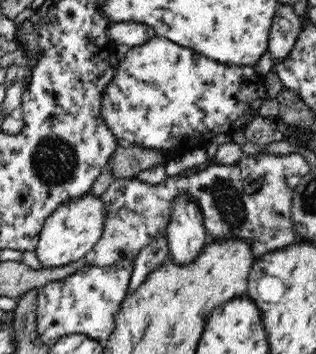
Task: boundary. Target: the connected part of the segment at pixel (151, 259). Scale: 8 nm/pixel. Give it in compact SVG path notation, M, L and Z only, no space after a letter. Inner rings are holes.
M163 234L156 238L156 241L145 246L140 254L136 256L135 260L133 260L134 268L133 272L131 272L129 288L127 288L125 299L140 287L140 284L151 271L159 268L168 260L167 252L169 252L169 247L167 247L166 235Z

